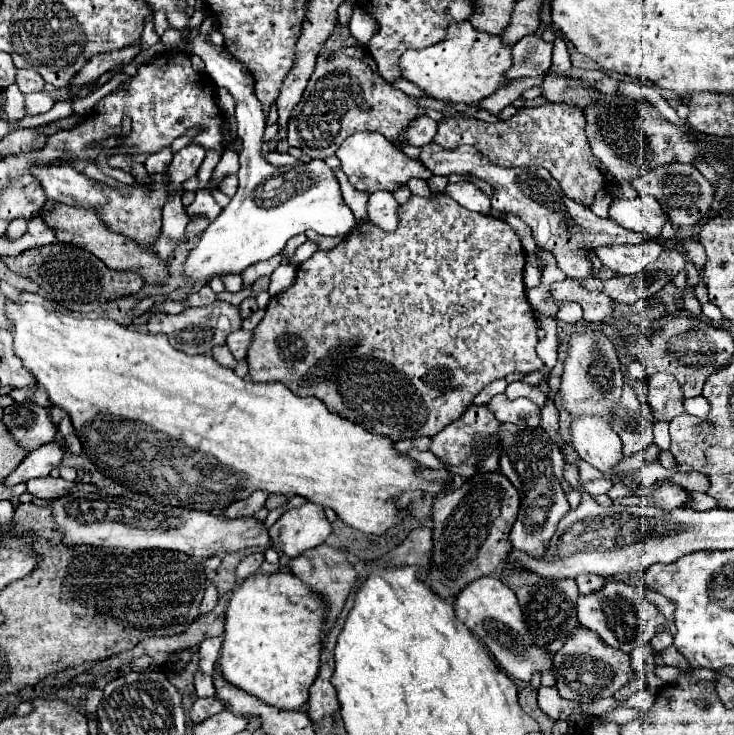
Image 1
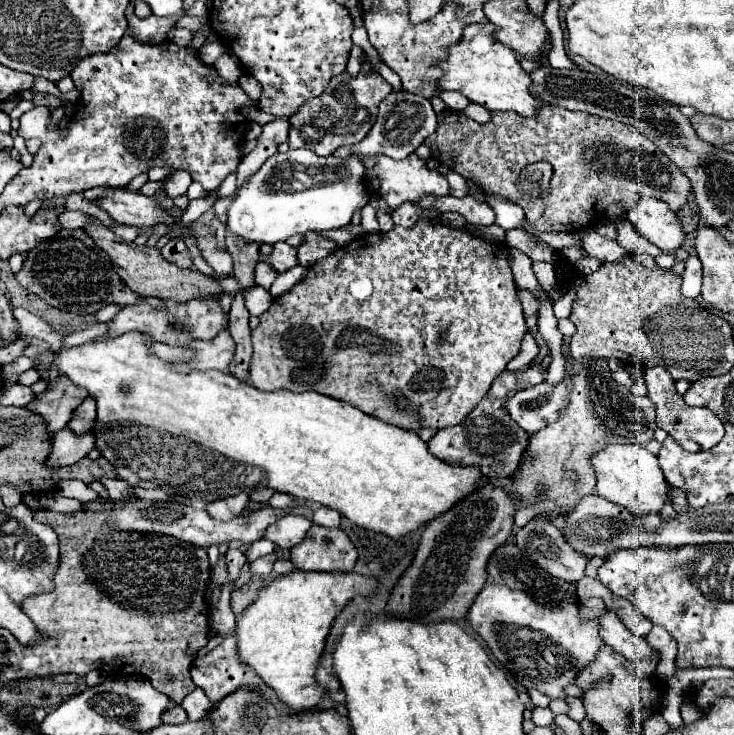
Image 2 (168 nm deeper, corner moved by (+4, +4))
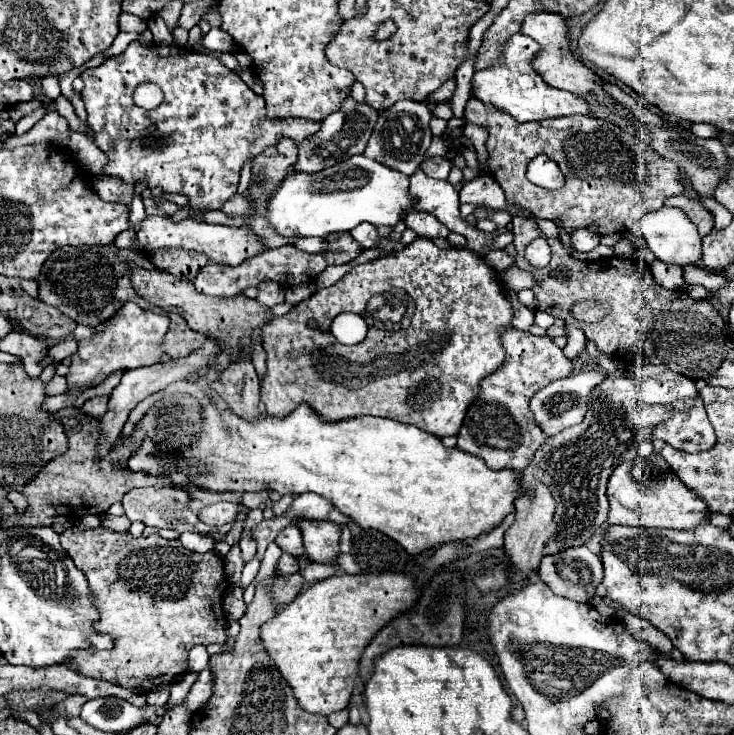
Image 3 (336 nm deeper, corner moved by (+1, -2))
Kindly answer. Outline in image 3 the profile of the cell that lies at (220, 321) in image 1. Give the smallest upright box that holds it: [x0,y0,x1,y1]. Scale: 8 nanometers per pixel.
[66,304,168,394]

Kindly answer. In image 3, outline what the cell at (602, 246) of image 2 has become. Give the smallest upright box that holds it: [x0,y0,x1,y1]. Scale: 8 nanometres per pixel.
[570,228,600,252]

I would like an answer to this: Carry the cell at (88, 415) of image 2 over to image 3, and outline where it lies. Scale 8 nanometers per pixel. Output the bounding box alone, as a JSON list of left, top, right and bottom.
[82,396,110,416]

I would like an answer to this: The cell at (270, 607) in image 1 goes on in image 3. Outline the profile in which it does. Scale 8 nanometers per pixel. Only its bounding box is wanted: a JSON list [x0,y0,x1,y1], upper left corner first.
[262,572,420,714]

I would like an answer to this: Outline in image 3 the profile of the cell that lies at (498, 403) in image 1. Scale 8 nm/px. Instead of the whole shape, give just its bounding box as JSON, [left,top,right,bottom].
[530,370,608,436]

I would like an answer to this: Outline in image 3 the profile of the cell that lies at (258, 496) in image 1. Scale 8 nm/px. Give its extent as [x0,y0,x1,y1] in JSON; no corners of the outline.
[198,502,238,526]

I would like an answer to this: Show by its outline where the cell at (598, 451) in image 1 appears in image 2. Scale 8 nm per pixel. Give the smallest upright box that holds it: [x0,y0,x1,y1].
[591,444,669,516]

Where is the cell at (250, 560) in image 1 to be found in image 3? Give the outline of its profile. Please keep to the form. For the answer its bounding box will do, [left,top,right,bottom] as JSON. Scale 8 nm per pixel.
[278,554,298,574]

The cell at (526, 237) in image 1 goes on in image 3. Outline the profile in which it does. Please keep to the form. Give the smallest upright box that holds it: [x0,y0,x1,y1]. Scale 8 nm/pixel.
[464,98,684,234]

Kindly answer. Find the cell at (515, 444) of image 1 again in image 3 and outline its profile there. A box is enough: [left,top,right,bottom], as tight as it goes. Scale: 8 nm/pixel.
[540,546,604,604]

